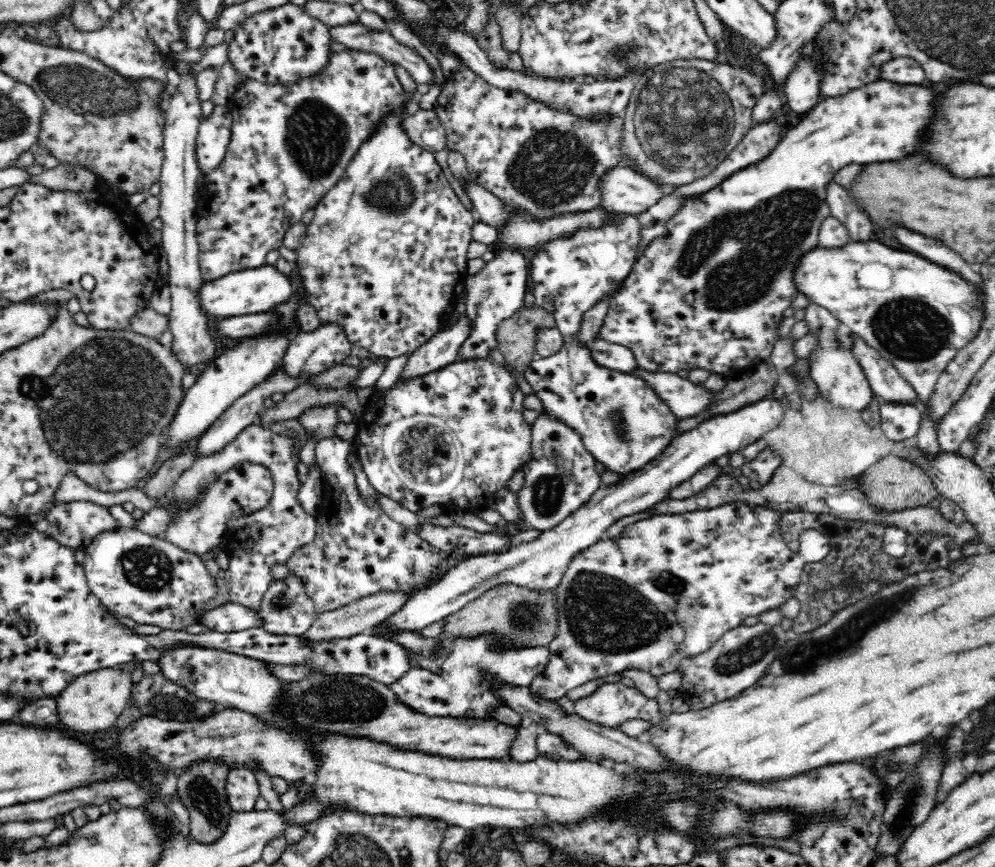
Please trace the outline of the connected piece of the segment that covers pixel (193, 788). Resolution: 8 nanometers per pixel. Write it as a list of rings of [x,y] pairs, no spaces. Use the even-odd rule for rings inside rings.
[[[194,761],[177,780],[178,800],[190,813],[190,834],[200,844],[215,844],[226,832],[234,810],[225,793],[228,765],[220,761]]]

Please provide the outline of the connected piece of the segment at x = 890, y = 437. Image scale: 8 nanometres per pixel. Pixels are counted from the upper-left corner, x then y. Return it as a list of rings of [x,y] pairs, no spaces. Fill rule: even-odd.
[[[883,403],[879,407],[881,424],[888,441],[892,443],[912,438],[920,428],[922,409],[914,404]]]

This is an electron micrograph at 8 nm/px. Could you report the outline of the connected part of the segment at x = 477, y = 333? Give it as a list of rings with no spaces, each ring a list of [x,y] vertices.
[[[500,245],[495,247],[494,253],[494,258],[486,261],[479,272],[466,277],[464,296],[467,308],[464,314],[470,319],[471,334],[463,343],[458,360],[490,359],[492,350],[498,346],[496,329],[503,320],[514,316],[524,304],[528,276],[526,258],[519,250]]]

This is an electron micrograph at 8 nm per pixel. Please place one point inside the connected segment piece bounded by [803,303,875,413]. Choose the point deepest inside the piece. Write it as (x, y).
(840, 379)

